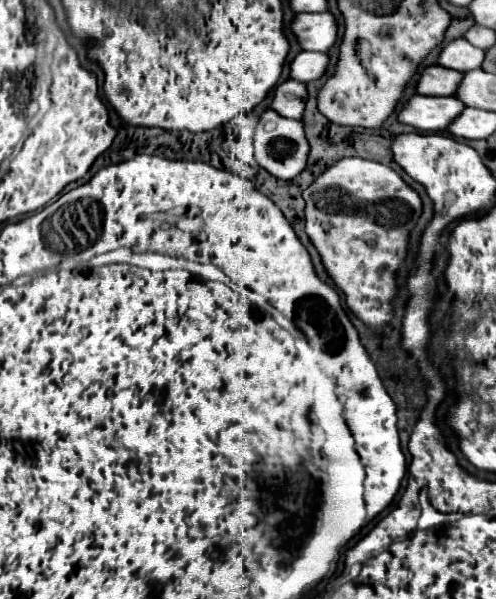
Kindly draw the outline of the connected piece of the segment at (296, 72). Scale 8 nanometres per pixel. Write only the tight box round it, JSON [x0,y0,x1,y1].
[289,51,329,83]

